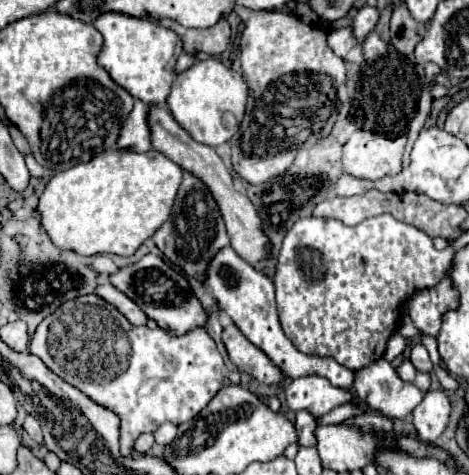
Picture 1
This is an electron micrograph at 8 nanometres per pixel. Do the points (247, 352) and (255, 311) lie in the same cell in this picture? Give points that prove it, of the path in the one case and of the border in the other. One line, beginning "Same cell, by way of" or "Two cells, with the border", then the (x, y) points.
Two cells, with the border (230, 322), (234, 322), (236, 327), (256, 347), (262, 349), (282, 369), (286, 377), (291, 379)

